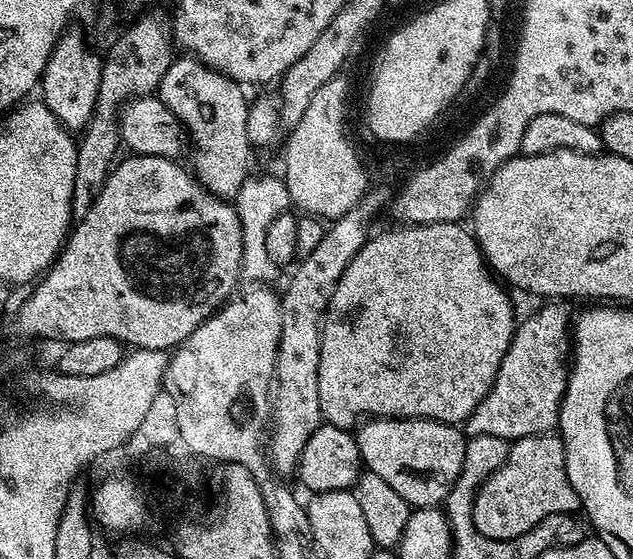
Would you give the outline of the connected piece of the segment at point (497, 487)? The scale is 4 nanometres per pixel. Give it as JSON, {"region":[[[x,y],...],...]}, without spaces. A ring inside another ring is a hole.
{"region":[[[539,433],[511,442],[506,463],[498,467],[481,485],[472,504],[475,532],[495,541],[509,541],[529,533],[546,515],[576,513],[581,501],[566,475],[564,442],[552,433]]]}

